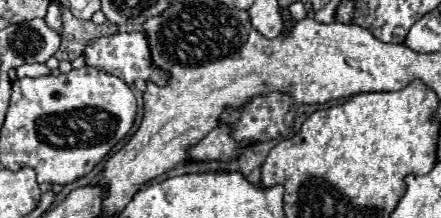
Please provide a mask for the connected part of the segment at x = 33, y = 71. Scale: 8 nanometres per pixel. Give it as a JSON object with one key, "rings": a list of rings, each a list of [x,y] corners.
{"rings":[[[20,65],[18,69],[16,69],[16,75],[18,75],[18,79],[22,79],[22,77],[38,77],[38,75],[50,75],[50,69],[46,67],[46,65]]]}

